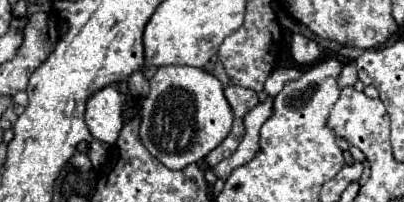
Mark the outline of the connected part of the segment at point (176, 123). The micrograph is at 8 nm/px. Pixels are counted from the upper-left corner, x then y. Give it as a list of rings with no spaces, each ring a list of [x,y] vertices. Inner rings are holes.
[[[169,65],[169,67],[159,67],[155,77],[151,79],[151,91],[147,99],[141,105],[141,141],[149,149],[153,157],[157,157],[165,167],[179,171],[185,169],[191,163],[201,161],[207,157],[231,131],[233,123],[233,113],[231,107],[223,95],[223,85],[219,79],[203,69],[197,67],[179,67],[179,65]]]

